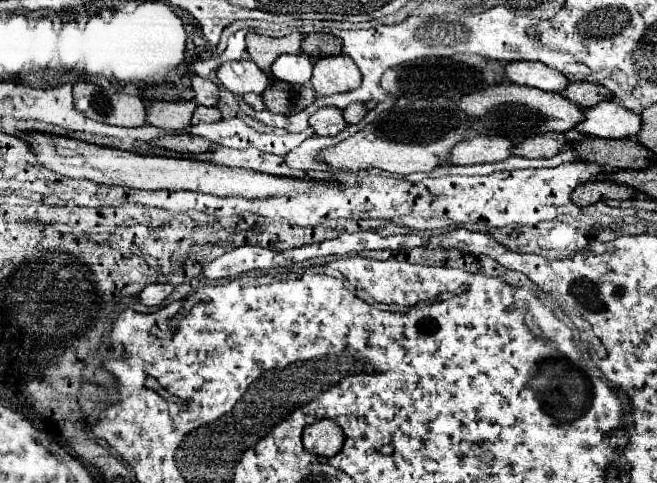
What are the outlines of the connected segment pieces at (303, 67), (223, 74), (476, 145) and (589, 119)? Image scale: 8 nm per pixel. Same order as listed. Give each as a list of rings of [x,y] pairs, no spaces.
[[[305,53],[281,55],[273,63],[273,69],[271,69],[271,73],[277,79],[287,81],[287,83],[295,83],[295,85],[309,85],[311,71],[313,71],[313,65]]]
[[[251,59],[227,61],[217,69],[217,79],[235,95],[257,93],[261,95],[269,83],[269,75],[263,73]]]
[[[475,137],[459,141],[449,151],[451,165],[473,165],[473,163],[493,163],[503,161],[513,155],[513,143],[505,137]]]
[[[603,101],[583,109],[585,119],[575,127],[579,133],[603,139],[635,137],[641,129],[641,115],[623,109],[615,101]]]

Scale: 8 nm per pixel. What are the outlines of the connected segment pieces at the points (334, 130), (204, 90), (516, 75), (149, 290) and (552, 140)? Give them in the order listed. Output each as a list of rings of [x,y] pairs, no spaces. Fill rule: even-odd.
[[[321,107],[309,117],[309,125],[317,135],[337,135],[345,129],[343,111],[337,107]]]
[[[193,75],[191,87],[193,87],[193,93],[195,93],[197,105],[207,105],[207,107],[215,107],[215,105],[217,105],[217,99],[219,99],[219,87],[217,87],[213,81]]]
[[[513,61],[505,65],[505,77],[511,83],[535,87],[541,91],[563,91],[569,85],[569,79],[559,71],[545,67],[539,61]]]
[[[153,283],[153,285],[147,285],[139,299],[147,305],[147,307],[155,307],[155,305],[161,305],[163,299],[167,299],[169,295],[173,293],[173,285],[169,283]]]
[[[543,133],[535,137],[527,137],[515,145],[517,153],[521,157],[553,157],[567,145],[567,139],[563,133]]]

